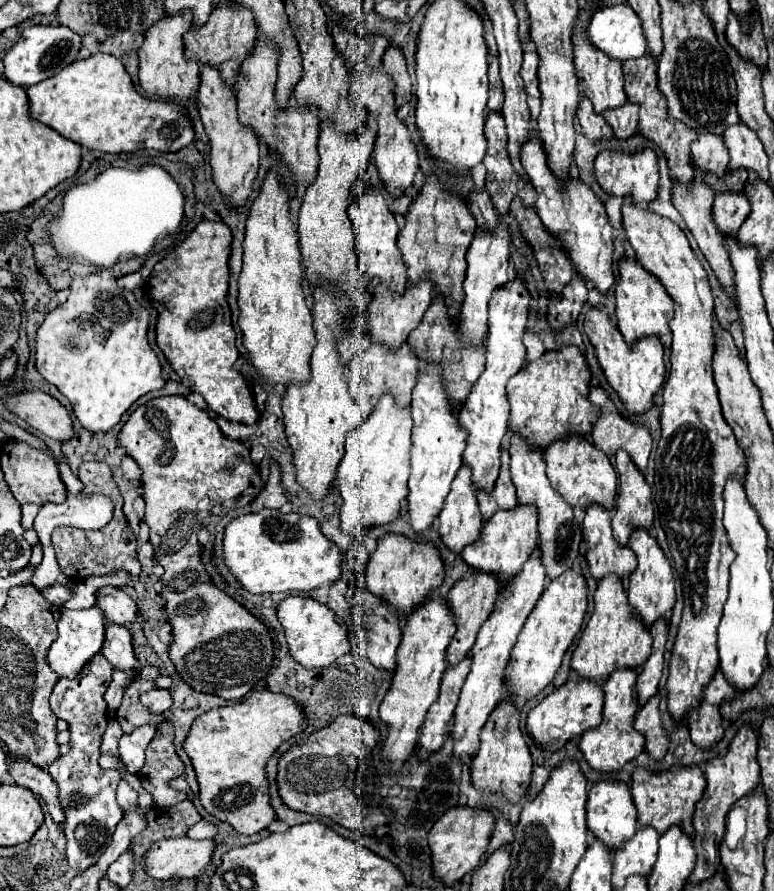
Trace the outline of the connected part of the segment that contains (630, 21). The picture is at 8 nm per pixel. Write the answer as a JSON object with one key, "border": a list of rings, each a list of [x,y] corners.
{"border":[[[630,3],[600,7],[588,29],[590,41],[612,59],[636,59],[646,53],[644,27]]]}

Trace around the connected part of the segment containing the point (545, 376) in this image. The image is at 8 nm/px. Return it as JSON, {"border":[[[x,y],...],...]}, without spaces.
{"border":[[[564,345],[560,349],[546,351],[534,361],[528,361],[508,381],[510,427],[540,449],[568,433],[588,435],[594,421],[602,415],[600,407],[588,401],[590,377],[586,355],[576,345]]]}

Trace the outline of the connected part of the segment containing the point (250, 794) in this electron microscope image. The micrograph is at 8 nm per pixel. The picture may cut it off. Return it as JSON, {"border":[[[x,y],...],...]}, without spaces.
{"border":[[[268,689],[254,691],[236,705],[216,707],[196,717],[184,741],[184,749],[196,769],[204,809],[244,835],[266,829],[276,819],[268,795],[266,761],[284,741],[302,733],[306,727],[308,719],[300,703]]]}

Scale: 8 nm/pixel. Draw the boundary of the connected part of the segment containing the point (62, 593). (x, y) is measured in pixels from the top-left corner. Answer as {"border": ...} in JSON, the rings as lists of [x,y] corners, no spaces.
{"border":[[[52,585],[52,587],[44,589],[42,595],[44,595],[52,605],[62,607],[62,605],[72,597],[72,591],[70,591],[66,585]]]}

